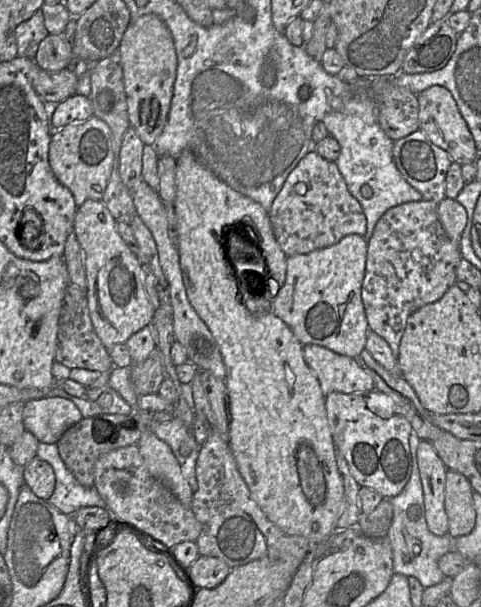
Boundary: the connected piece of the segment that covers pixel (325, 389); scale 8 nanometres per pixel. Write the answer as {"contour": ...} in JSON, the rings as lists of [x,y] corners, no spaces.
{"contour":[[[318,344],[303,345],[305,362],[316,375],[322,393],[368,392],[375,389],[373,378],[357,359]]]}

